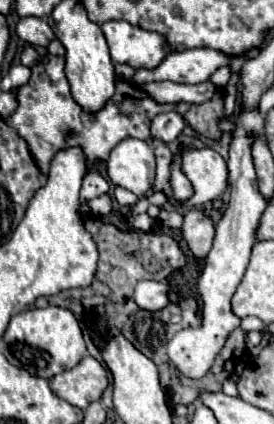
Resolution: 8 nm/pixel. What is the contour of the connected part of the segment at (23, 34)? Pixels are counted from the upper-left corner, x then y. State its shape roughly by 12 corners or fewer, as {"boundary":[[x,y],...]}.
{"boundary":[[20,18],[16,34],[32,46],[48,46],[54,32],[46,20]]}

